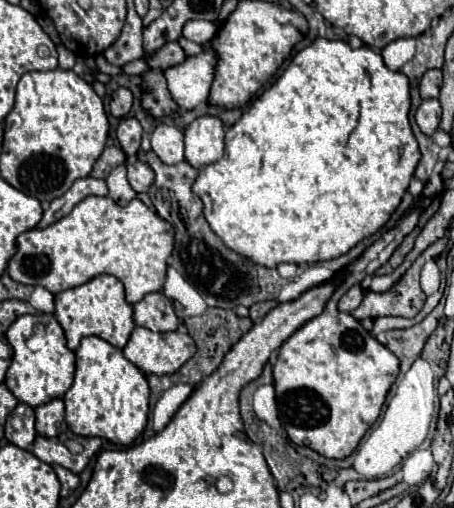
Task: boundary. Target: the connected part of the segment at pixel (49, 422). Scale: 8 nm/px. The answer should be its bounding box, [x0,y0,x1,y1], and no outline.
[36,399,66,437]

